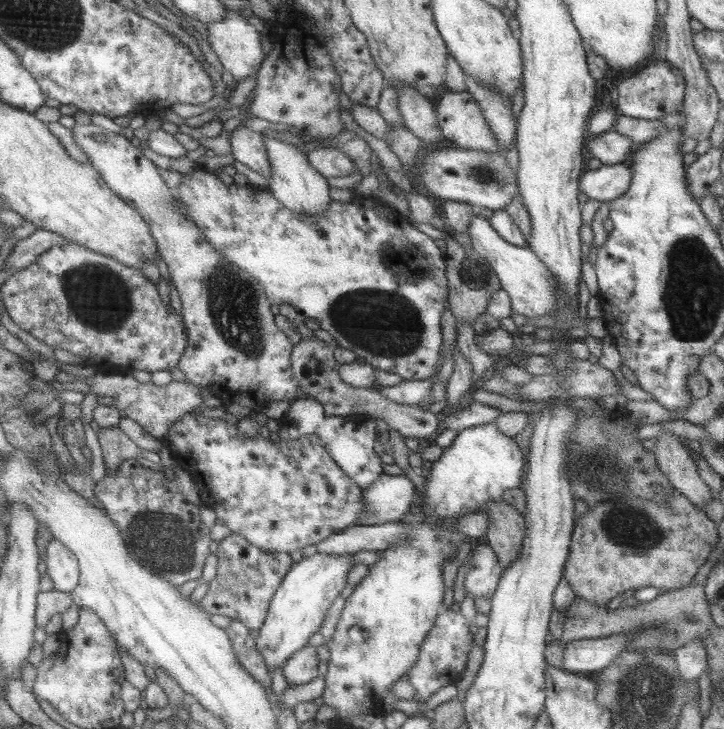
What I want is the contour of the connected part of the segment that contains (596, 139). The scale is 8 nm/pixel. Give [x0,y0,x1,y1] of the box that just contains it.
[588,128,633,165]

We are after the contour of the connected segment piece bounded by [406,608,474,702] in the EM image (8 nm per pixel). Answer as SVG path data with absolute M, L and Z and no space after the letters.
M442 608L439 611L432 630L423 642L419 659L406 676L416 689L413 700L425 702L440 688L452 684L456 676L460 676L460 672L466 668L468 653L474 644L474 634L470 631L471 623L472 621L466 619L460 611L453 611L451 608Z

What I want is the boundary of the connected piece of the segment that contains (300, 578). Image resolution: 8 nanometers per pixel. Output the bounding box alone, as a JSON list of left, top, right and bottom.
[257,552,355,672]

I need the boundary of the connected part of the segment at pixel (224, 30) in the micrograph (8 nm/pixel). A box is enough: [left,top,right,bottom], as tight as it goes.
[208,10,267,83]

